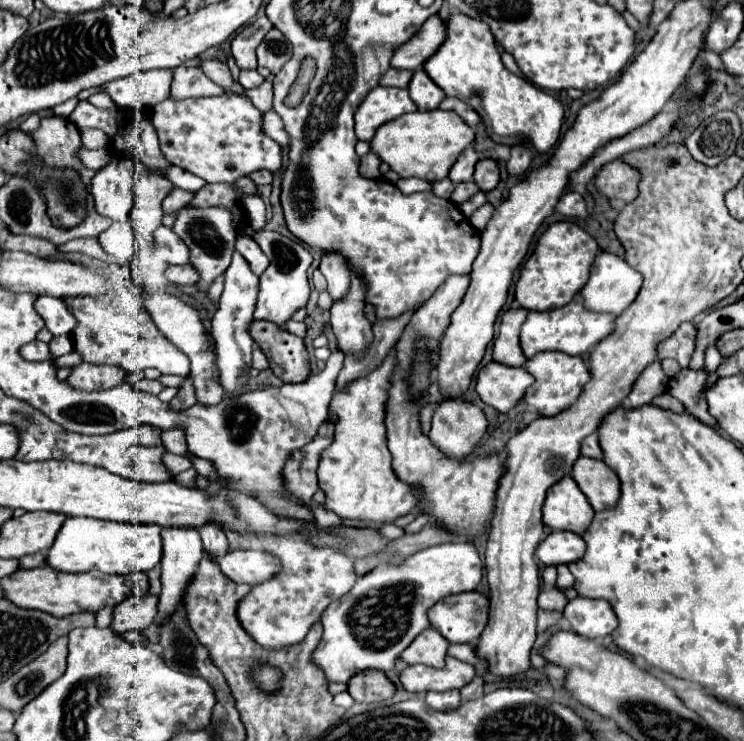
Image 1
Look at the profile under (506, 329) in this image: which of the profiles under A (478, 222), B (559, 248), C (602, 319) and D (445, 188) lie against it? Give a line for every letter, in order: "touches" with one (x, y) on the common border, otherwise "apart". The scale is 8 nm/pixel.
A: apart
B: touches (522, 306)
C: touches (520, 334)
D: apart

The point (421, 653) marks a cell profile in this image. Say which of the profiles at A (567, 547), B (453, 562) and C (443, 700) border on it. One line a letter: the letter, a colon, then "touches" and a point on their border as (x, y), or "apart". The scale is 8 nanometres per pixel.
A: apart
B: touches (413, 640)
C: apart

